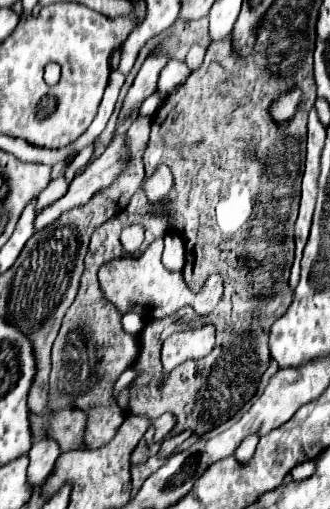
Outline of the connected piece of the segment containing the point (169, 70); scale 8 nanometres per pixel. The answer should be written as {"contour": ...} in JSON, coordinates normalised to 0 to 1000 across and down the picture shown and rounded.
{"contour":[[[527,116],[509,120],[503,132],[485,139],[485,151],[479,151],[473,183],[485,187],[485,198],[527,187],[527,179],[539,179],[539,171],[570,155],[570,147],[576,147],[576,136],[564,132],[561,122]]]}

